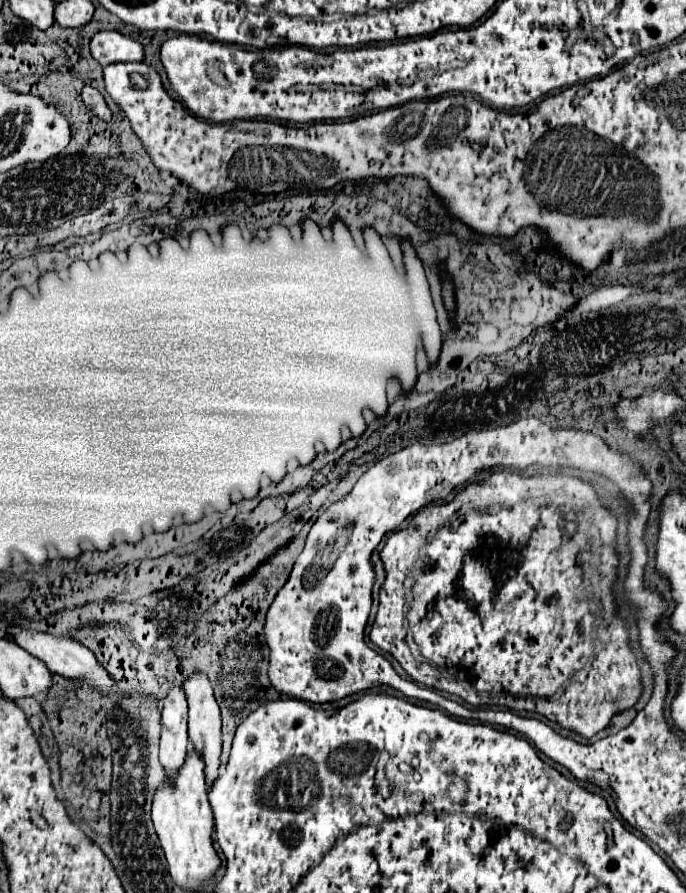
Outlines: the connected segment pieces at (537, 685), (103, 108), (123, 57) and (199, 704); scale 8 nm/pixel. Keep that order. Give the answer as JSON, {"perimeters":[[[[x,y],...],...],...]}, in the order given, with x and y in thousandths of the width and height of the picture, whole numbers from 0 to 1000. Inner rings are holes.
{"perimeters":[[[[733,526],[733,529],[722,529],[722,531],[716,531],[716,533],[713,533],[713,535],[707,535],[707,538],[704,538],[704,540],[698,540],[698,542],[690,542],[690,544],[681,544],[681,546],[678,546],[678,549],[675,549],[675,551],[672,551],[672,555],[666,555],[666,558],[663,558],[663,560],[660,560],[660,562],[657,562],[657,564],[652,564],[652,567],[643,567],[643,569],[631,569],[631,571],[643,571],[643,573],[646,573],[646,576],[649,576],[649,573],[655,573],[655,578],[637,578],[637,576],[631,576],[631,578],[628,578],[628,573],[625,573],[625,571],[620,571],[620,573],[614,573],[614,578],[611,578],[611,582],[608,582],[608,587],[620,587],[620,591],[622,591],[622,594],[625,594],[625,600],[628,600],[628,602],[625,602],[625,607],[622,607],[622,611],[620,611],[620,614],[617,614],[617,596],[611,596],[611,594],[605,594],[605,591],[590,591],[590,594],[585,594],[585,596],[576,596],[576,598],[573,598],[573,600],[570,600],[570,602],[567,602],[567,605],[564,605],[564,609],[561,609],[561,614],[558,614],[558,616],[555,616],[555,625],[558,625],[558,632],[561,632],[561,638],[564,638],[564,649],[561,649],[561,654],[558,654],[558,658],[555,658],[555,667],[552,667],[552,674],[555,674],[555,676],[552,676],[552,685],[550,685],[550,692],[547,692],[547,699],[544,699],[544,703],[541,703],[541,708],[538,708],[538,714],[541,714],[541,717],[544,717],[544,719],[547,719],[547,721],[550,721],[550,723],[552,723],[552,726],[555,726],[555,728],[561,728],[561,730],[567,730],[567,732],[573,732],[573,735],[576,735],[576,739],[579,739],[579,741],[582,741],[582,744],[585,744],[585,746],[587,746],[587,750],[590,750],[590,753],[593,753],[593,755],[596,755],[596,757],[599,757],[599,759],[602,759],[602,761],[605,761],[605,764],[611,764],[611,766],[620,766],[620,768],[625,768],[625,770],[636,770],[636,772],[640,772],[640,773],[643,773],[643,774],[650,774],[650,775],[652,775],[652,776],[656,776],[656,777],[663,777],[663,778],[666,778],[666,779],[669,779],[669,781],[671,781],[671,782],[672,782],[672,783],[675,783],[675,785],[678,785],[678,786],[681,786],[681,787],[684,787],[684,788],[687,788],[687,789],[690,789],[690,791],[698,791],[698,789],[704,789],[704,788],[707,788],[707,786],[716,786],[716,785],[717,785],[717,783],[716,783],[716,779],[714,779],[714,781],[710,781],[710,779],[708,779],[708,778],[706,778],[706,777],[701,777],[701,776],[698,776],[698,775],[713,775],[713,777],[719,777],[719,779],[736,779],[736,782],[742,782],[742,777],[748,777],[748,779],[754,779],[754,777],[789,777],[789,782],[797,782],[797,784],[783,784],[783,786],[780,786],[780,795],[783,795],[783,797],[786,797],[786,800],[794,800],[794,802],[797,802],[797,804],[800,804],[800,806],[809,806],[809,809],[815,809],[815,811],[818,811],[818,813],[824,813],[824,815],[835,815],[835,817],[841,817],[841,820],[844,820],[844,822],[847,822],[847,824],[853,824],[853,826],[864,826],[864,824],[867,824],[867,822],[870,822],[870,820],[876,820],[876,817],[879,817],[879,815],[882,815],[882,813],[885,813],[885,811],[888,811],[888,806],[891,806],[891,802],[894,802],[894,800],[899,800],[899,797],[905,797],[905,795],[914,795],[914,793],[920,793],[920,791],[923,791],[923,788],[926,788],[926,786],[929,786],[929,784],[931,784],[931,779],[934,779],[934,764],[931,764],[931,741],[929,741],[929,739],[926,739],[926,735],[923,735],[923,730],[920,730],[920,728],[917,728],[917,723],[914,723],[914,708],[911,708],[911,703],[908,703],[908,697],[905,697],[905,694],[902,694],[902,692],[899,692],[899,690],[897,690],[897,679],[894,679],[894,672],[891,672],[891,676],[888,676],[888,674],[885,674],[885,672],[879,672],[879,670],[888,670],[888,667],[891,667],[891,661],[888,661],[888,656],[891,656],[891,652],[894,652],[894,647],[897,647],[897,634],[899,634],[899,623],[897,623],[897,578],[894,578],[894,576],[891,576],[891,573],[888,573],[888,571],[885,571],[885,569],[882,569],[882,567],[876,567],[876,564],[873,564],[873,562],[870,562],[870,555],[867,555],[867,546],[864,546],[864,544],[859,544],[859,542],[853,542],[853,540],[847,540],[847,538],[841,538],[841,535],[832,535],[832,533],[777,533],[777,535],[759,535],[759,533],[754,533],[754,531],[751,531],[751,529],[742,529],[742,526]],[[599,654],[602,654],[602,681],[599,681],[599,685],[596,685],[596,690],[593,690],[593,694],[596,694],[596,705],[599,705],[599,710],[602,710],[602,714],[605,714],[605,719],[608,719],[608,721],[611,721],[611,726],[614,726],[614,730],[617,730],[617,735],[620,735],[620,737],[622,737],[622,739],[625,739],[625,741],[631,741],[631,744],[625,744],[625,741],[608,741],[608,739],[605,739],[605,737],[602,737],[602,732],[599,732],[599,728],[596,728],[596,723],[593,723],[593,717],[590,717],[590,683],[587,683],[587,681],[590,681],[590,667],[593,667],[593,665],[596,665],[596,663],[599,663]],[[888,694],[897,694],[897,701],[894,701],[894,703],[897,703],[897,705],[894,705],[894,703],[891,703],[891,712],[885,712],[885,717],[888,717],[888,719],[885,719],[885,717],[882,717],[882,719],[879,719],[879,721],[882,721],[882,723],[879,723],[879,726],[870,726],[870,728],[879,728],[879,732],[873,732],[873,730],[870,730],[870,732],[867,732],[867,723],[870,723],[870,705],[867,705],[867,701],[870,701],[870,699],[882,699],[882,697],[888,697]],[[856,741],[862,741],[862,746],[859,746],[859,750],[856,750],[856,759],[853,759],[853,761],[847,761],[847,764],[841,764],[841,761],[832,761],[832,764],[829,764],[829,759],[832,759],[832,755],[835,755],[835,753],[838,753],[838,750],[847,750],[847,748],[850,748],[850,746],[853,746],[853,744],[856,744]],[[634,744],[637,744],[637,746],[646,746],[646,748],[649,748],[649,750],[660,750],[660,757],[663,757],[663,761],[669,761],[669,764],[687,764],[687,766],[690,766],[690,768],[692,768],[692,770],[695,770],[695,773],[698,773],[698,775],[695,775],[695,774],[692,774],[692,777],[690,777],[690,778],[688,778],[688,777],[682,777],[682,776],[681,776],[681,774],[679,774],[679,773],[678,773],[678,772],[676,772],[676,770],[675,770],[675,769],[672,769],[672,768],[671,768],[671,767],[669,767],[669,766],[668,766],[668,765],[666,765],[666,764],[660,764],[660,761],[659,761],[659,760],[656,760],[656,759],[652,759],[652,758],[649,758],[649,757],[643,757],[643,753],[640,753],[640,748],[637,748],[637,746],[634,746]]],[[[124,94],[118,108],[121,108],[124,119],[127,119],[141,132],[147,132],[147,134],[159,134],[159,132],[162,132],[162,123],[156,121],[156,116],[153,116],[153,112],[150,112],[150,108],[147,108],[144,101],[138,101],[138,99],[133,99],[130,94]]],[[[141,36],[133,43],[133,63],[147,72],[165,69],[206,69],[208,67],[208,52],[194,43],[179,40],[176,36]]],[[[281,755],[270,761],[267,766],[273,786],[276,786],[276,829],[281,840],[287,840],[287,844],[296,849],[299,853],[299,871],[302,871],[302,880],[310,880],[310,876],[319,869],[319,847],[322,847],[322,800],[319,800],[319,791],[313,786],[310,779],[310,770],[302,761],[302,757],[296,755]]]]}

